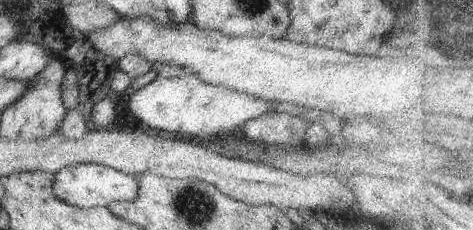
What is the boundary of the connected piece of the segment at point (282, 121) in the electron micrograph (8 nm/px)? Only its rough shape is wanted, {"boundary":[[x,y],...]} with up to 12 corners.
{"boundary":[[268,113],[244,122],[250,142],[305,148],[300,116]]}

